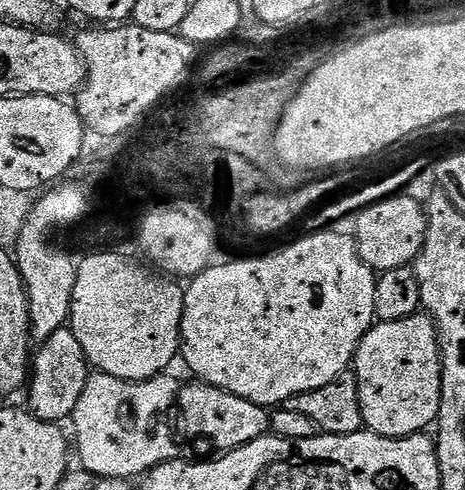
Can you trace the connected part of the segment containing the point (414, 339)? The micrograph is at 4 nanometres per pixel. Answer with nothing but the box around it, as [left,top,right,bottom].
[354,313,442,439]

